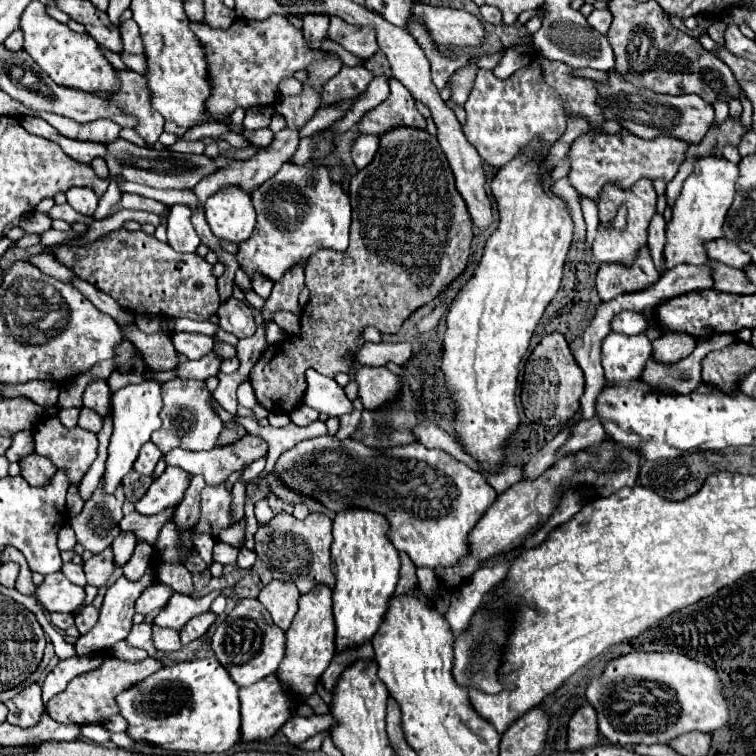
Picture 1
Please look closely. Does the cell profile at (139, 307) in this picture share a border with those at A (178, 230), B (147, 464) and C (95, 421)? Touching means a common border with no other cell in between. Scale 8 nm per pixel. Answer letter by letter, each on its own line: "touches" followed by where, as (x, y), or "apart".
A: touches (179, 251)
B: apart
C: apart

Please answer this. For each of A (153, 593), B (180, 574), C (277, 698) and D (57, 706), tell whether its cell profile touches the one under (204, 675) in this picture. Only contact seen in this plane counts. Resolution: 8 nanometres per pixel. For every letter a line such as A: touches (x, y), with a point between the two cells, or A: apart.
A: apart
B: apart
C: touches (239, 714)
D: touches (132, 685)

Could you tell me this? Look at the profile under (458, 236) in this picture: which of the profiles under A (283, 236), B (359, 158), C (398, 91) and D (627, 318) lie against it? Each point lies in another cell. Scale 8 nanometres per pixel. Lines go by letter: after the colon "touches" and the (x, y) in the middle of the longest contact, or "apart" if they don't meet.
A: touches (348, 234)
B: touches (373, 156)
C: touches (403, 126)
D: apart

